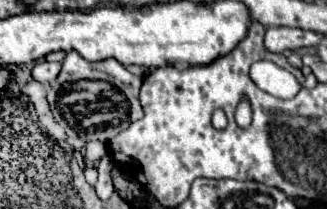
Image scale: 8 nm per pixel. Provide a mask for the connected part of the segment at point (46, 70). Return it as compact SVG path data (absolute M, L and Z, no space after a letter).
M38 61L32 69L32 77L34 77L34 81L40 81L40 83L52 83L52 81L56 81L60 69L62 69L60 63Z

